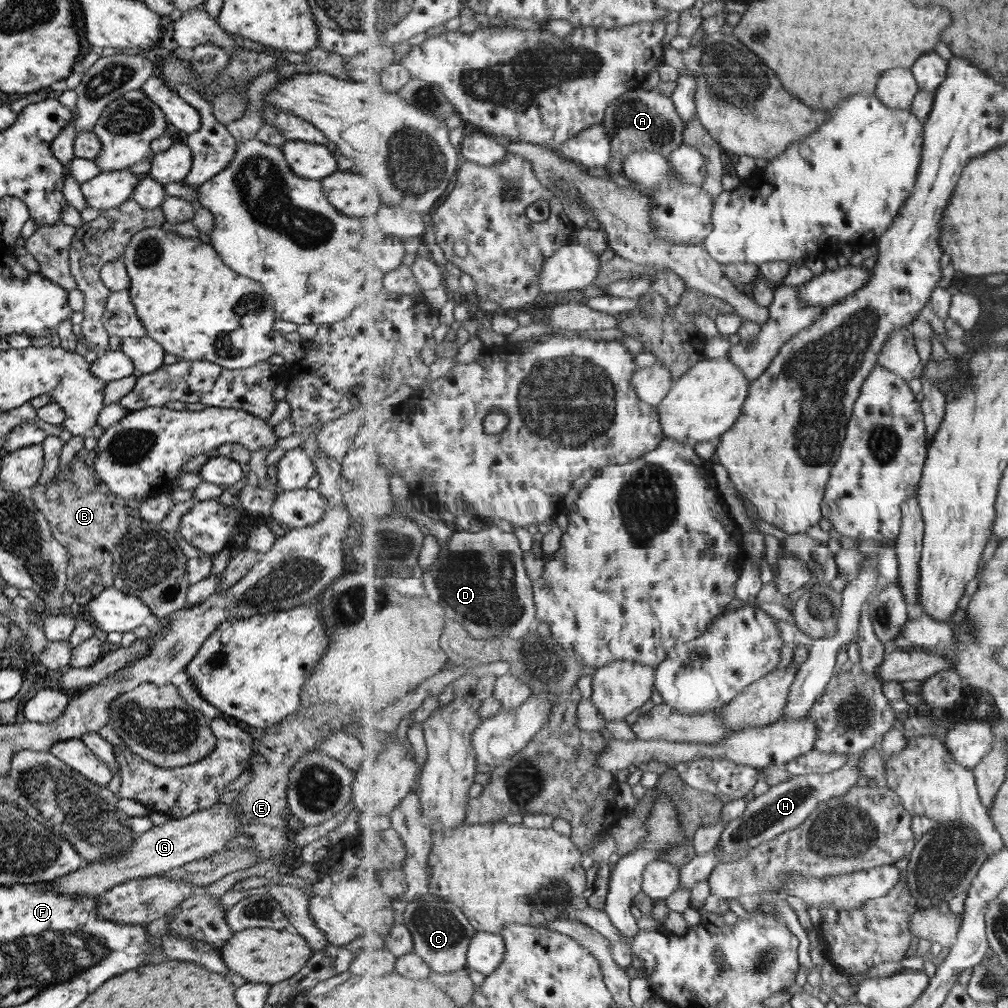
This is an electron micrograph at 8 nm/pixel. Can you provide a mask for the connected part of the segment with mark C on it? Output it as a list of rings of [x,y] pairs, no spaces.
[[[431,893],[415,899],[406,907],[402,922],[414,938],[414,952],[430,966],[431,971],[451,973],[468,966],[468,948],[478,931],[469,923],[461,908]]]

